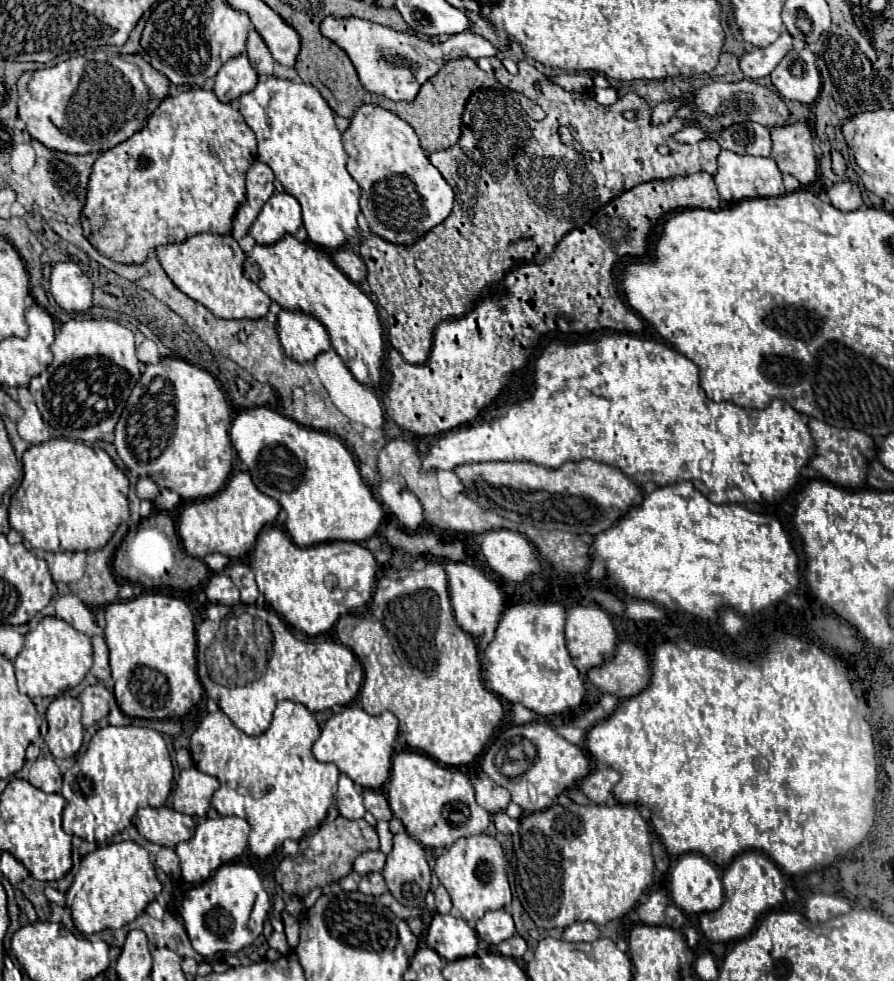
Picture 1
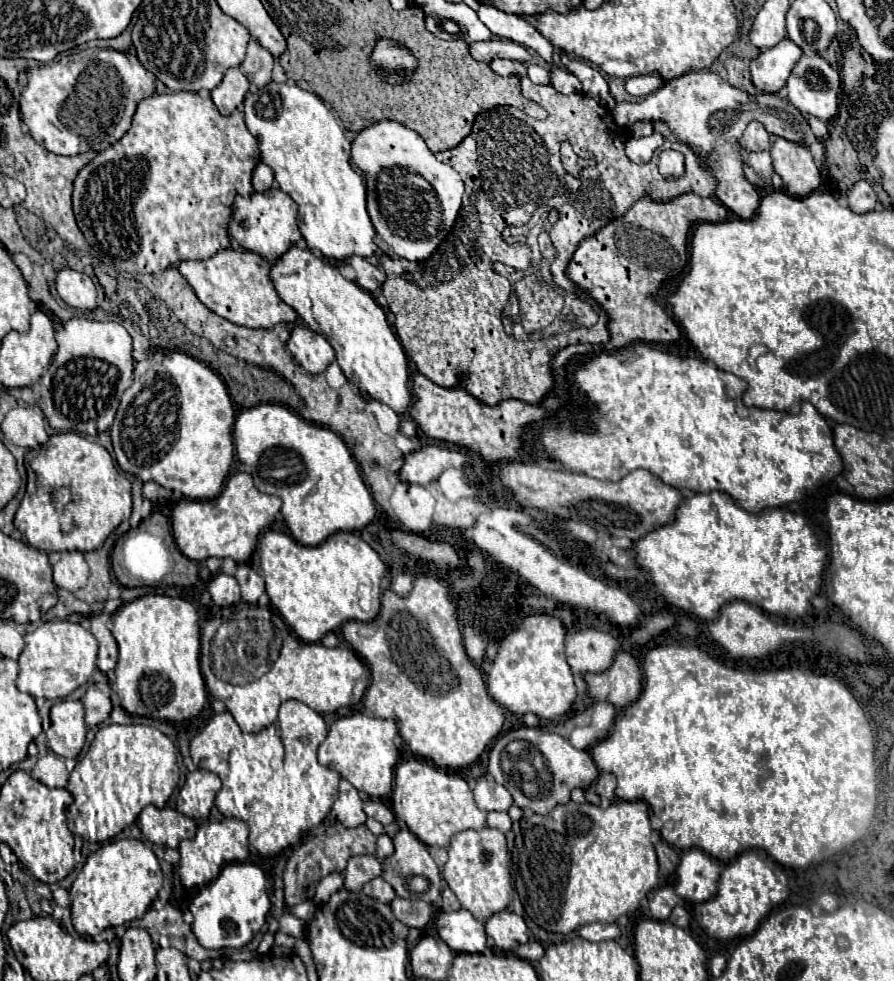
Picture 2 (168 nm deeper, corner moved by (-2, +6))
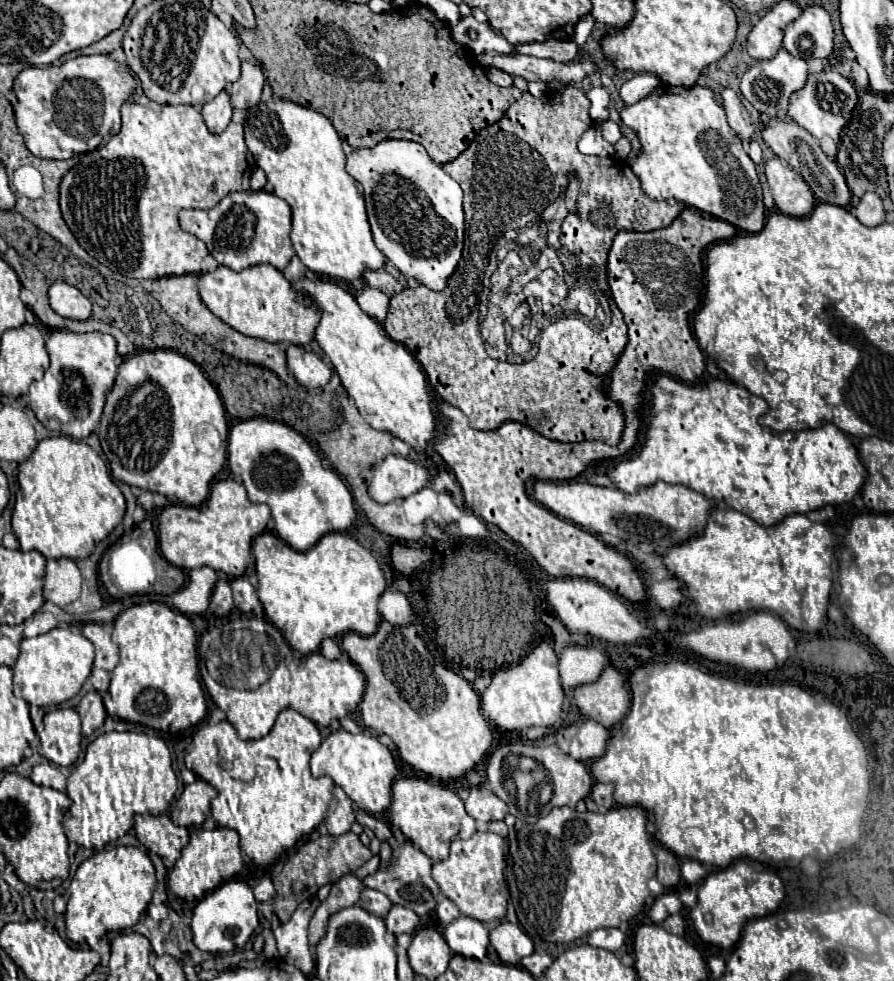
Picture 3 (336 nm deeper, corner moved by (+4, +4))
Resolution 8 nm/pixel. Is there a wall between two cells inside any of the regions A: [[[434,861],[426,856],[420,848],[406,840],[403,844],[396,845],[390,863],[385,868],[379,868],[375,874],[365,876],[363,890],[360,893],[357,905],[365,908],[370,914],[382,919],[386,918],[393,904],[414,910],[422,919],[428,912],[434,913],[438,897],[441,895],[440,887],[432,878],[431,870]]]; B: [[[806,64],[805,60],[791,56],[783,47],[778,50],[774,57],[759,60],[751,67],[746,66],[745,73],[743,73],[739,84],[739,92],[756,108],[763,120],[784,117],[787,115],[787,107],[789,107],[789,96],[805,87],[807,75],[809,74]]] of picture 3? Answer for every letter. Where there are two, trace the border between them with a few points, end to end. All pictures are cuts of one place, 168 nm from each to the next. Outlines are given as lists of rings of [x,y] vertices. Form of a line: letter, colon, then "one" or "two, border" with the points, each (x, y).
A: two, border (363, 887), (373, 887), (381, 891), (393, 903)
B: one

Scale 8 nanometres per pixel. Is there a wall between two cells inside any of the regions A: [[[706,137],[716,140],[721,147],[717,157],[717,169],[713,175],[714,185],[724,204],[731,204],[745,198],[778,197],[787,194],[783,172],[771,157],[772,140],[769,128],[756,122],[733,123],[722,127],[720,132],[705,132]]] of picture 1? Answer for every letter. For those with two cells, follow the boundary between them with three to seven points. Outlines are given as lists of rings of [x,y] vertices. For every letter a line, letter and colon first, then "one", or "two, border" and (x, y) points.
A: two, border (721, 149), (725, 148), (738, 153), (746, 152), (751, 155), (770, 157)

